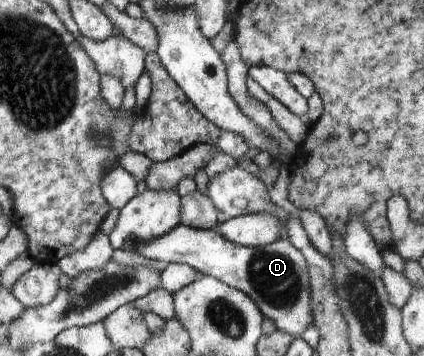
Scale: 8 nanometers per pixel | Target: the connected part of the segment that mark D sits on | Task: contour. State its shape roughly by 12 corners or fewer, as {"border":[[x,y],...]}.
{"border":[[179,224],[133,244],[242,291],[293,339],[314,324],[307,261],[287,239],[239,247]]}

